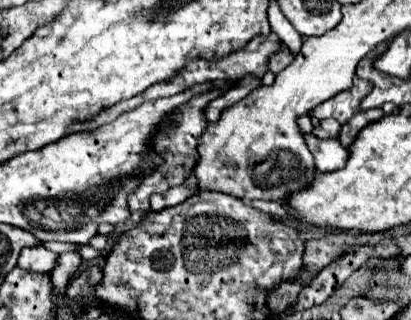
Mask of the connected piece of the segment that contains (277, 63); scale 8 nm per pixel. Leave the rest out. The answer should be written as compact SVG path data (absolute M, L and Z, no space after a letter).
M284 48L282 54L274 54L274 56L270 58L270 66L268 66L268 68L270 68L274 74L278 74L278 72L284 70L290 62L292 62L292 54L288 52L288 48Z

